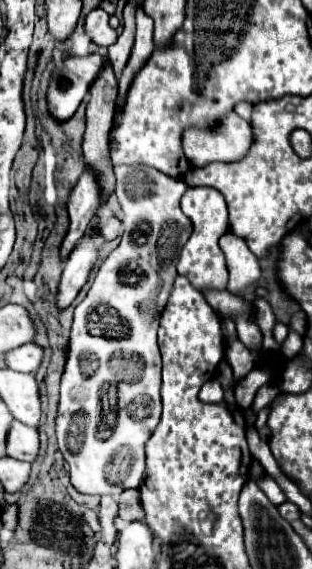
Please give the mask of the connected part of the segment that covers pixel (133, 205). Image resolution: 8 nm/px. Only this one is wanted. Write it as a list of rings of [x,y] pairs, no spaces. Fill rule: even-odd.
[[[115,166],[115,176],[115,194],[125,214],[125,232],[121,244],[101,264],[85,300],[75,308],[57,414],[57,442],[63,458],[71,466],[71,484],[81,494],[99,496],[137,488],[145,476],[145,442],[151,438],[161,418],[161,352],[157,344],[157,328],[177,278],[175,266],[179,262],[179,252],[191,236],[189,218],[183,216],[179,208],[179,200],[189,188],[183,180],[165,176],[149,166]],[[103,394],[107,394],[107,418],[103,416]]]

